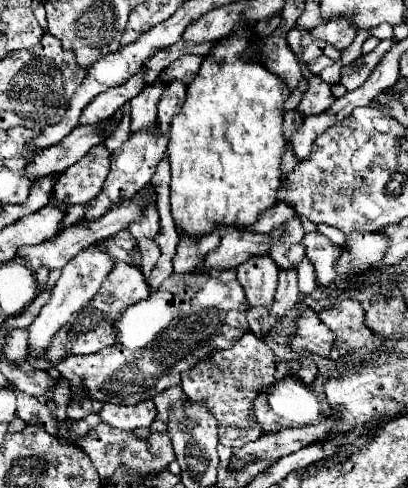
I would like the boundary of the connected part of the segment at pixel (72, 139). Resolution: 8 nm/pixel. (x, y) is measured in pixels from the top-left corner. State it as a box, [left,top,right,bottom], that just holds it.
[28,118,118,178]

